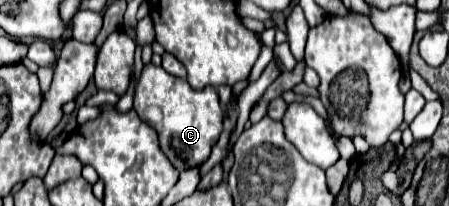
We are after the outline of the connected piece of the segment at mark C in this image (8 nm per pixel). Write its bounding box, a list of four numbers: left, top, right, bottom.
[134,65,224,171]

